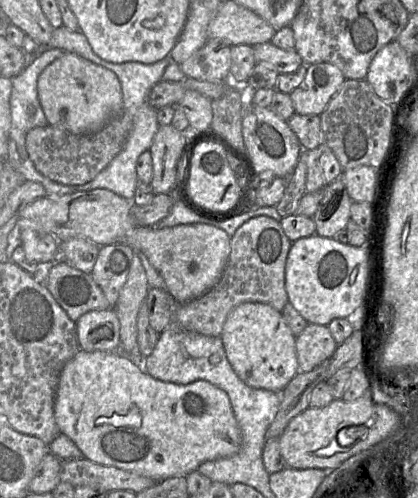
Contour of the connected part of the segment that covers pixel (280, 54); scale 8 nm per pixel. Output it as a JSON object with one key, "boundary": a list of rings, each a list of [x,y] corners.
{"boundary":[[[271,42],[252,47],[256,63],[268,66],[279,74],[293,73],[304,64],[301,56],[295,49],[283,50]]]}

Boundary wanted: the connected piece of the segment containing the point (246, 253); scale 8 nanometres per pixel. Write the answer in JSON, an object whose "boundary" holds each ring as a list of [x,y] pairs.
{"boundary":[[[258,216],[246,221],[230,240],[229,258],[217,285],[195,300],[178,304],[176,323],[191,333],[220,337],[228,314],[242,303],[263,303],[282,312],[288,303],[285,265],[291,244],[276,220]]]}

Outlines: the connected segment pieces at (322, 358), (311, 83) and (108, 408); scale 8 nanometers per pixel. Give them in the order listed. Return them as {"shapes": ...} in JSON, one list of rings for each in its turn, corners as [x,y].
{"shapes":[[[[308,324],[296,337],[299,372],[310,372],[328,362],[337,346],[327,326]]],[[[331,63],[307,65],[304,80],[290,94],[295,113],[320,116],[345,80],[341,70]]],[[[79,350],[70,359],[61,371],[58,388],[54,401],[54,419],[61,434],[69,437],[82,452],[83,458],[95,463],[112,466],[126,471],[134,472],[155,481],[163,481],[175,476],[187,476],[197,470],[199,466],[210,460],[230,457],[237,454],[242,446],[242,435],[235,418],[228,394],[208,381],[197,380],[183,385],[164,382],[149,375],[139,363],[134,363],[125,354],[118,351],[93,351]]]]}

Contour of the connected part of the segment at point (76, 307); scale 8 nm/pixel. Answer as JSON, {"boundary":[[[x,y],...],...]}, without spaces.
{"boundary":[[[62,259],[49,266],[45,286],[74,322],[89,311],[111,308],[91,274],[74,268]]]}

